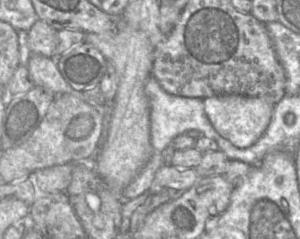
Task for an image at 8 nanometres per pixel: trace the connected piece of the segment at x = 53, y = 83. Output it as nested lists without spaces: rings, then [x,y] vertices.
[[[32,53],[27,67],[35,86],[43,87],[55,96],[72,92],[60,74],[55,59]]]

